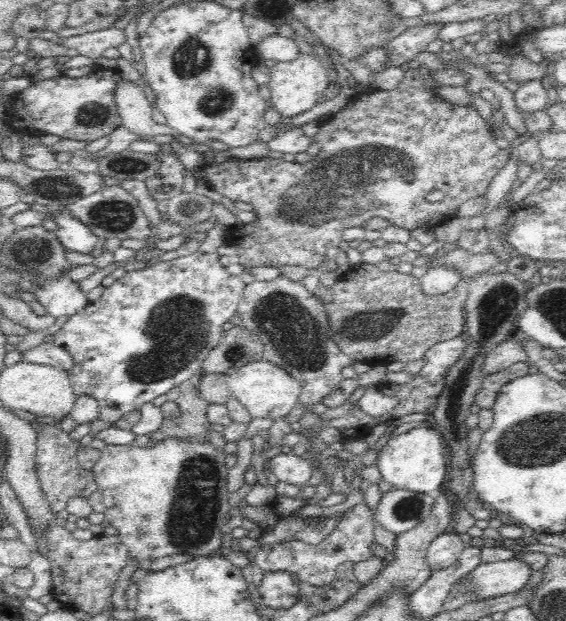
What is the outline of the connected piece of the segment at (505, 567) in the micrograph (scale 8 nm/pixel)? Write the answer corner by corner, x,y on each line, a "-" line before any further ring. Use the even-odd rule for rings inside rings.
522,559
481,563
468,573
481,597
514,594
527,587
533,570

